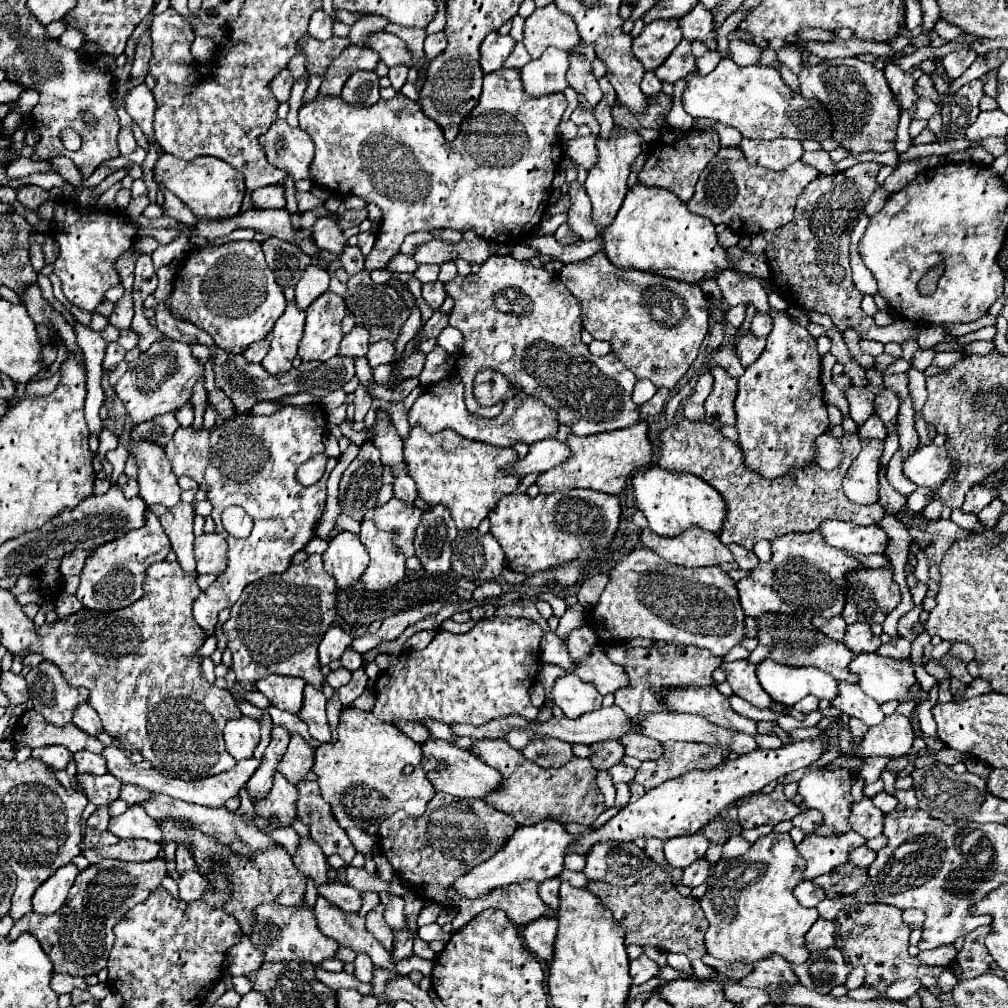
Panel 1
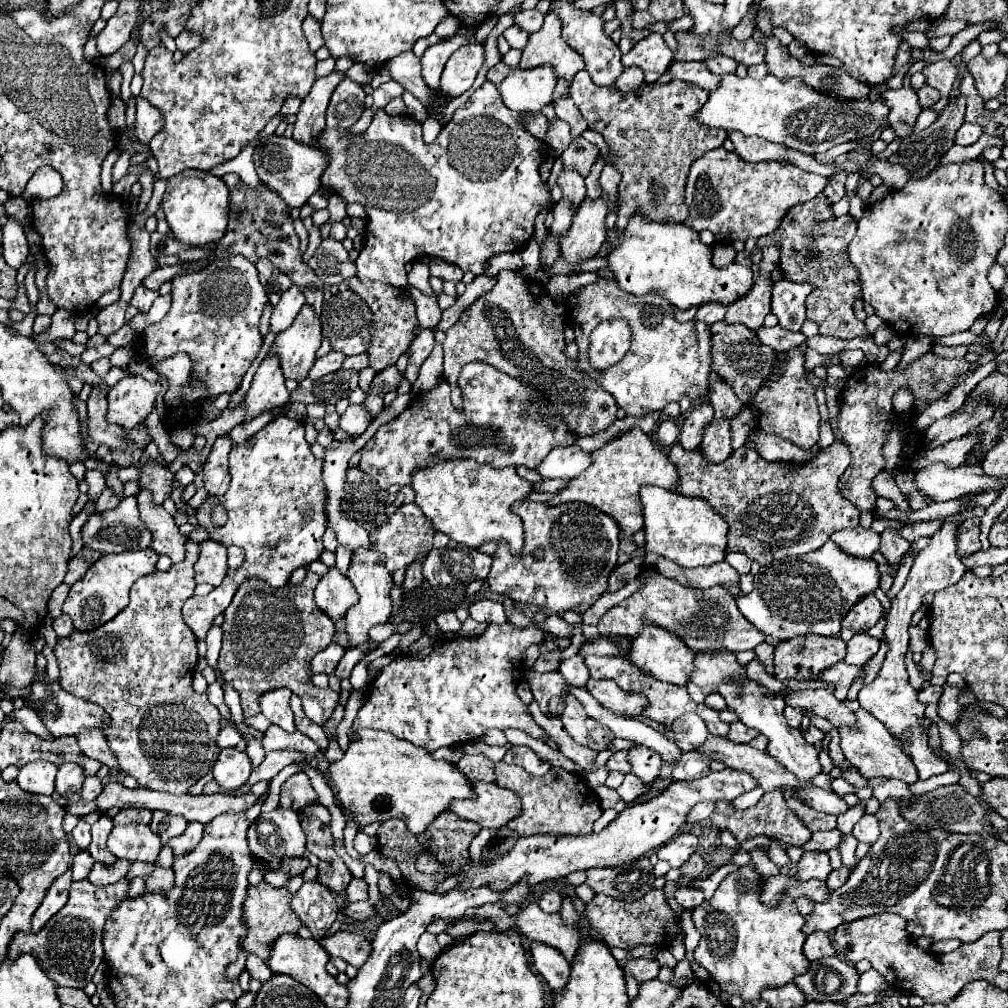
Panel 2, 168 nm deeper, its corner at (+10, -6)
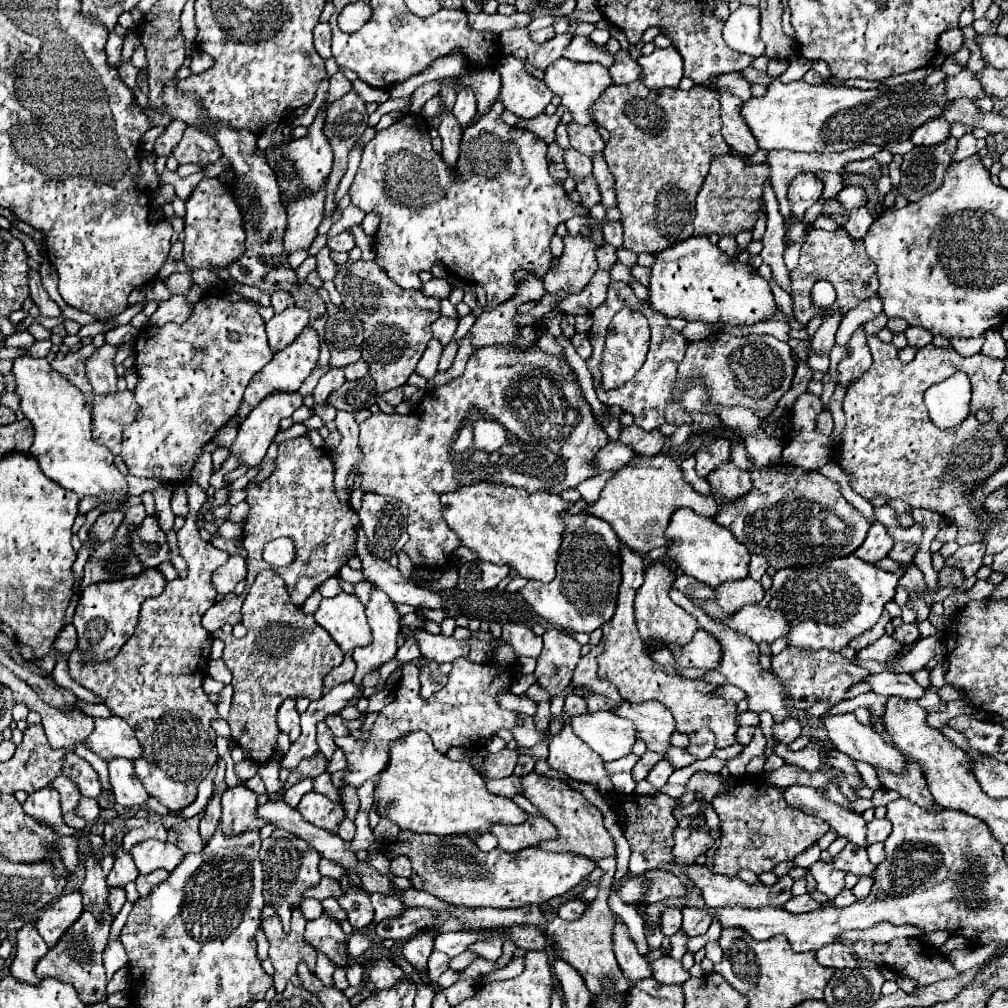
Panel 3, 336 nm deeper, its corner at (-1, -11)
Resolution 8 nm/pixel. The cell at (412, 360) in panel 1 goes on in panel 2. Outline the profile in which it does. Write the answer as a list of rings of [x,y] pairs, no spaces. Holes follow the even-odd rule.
[[[392,365],[388,369],[384,369],[382,373],[378,373],[372,381],[372,387],[370,387],[370,393],[372,395],[386,395],[388,391],[396,391],[398,383],[402,381],[402,375],[400,371]]]

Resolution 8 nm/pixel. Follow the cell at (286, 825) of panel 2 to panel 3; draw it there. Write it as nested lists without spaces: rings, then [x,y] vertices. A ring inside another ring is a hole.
[[[277,828],[277,830],[273,830],[273,834],[269,838],[263,840],[261,858],[263,858],[263,872],[265,872],[263,896],[267,902],[271,902],[275,906],[277,914],[283,920],[283,926],[289,926],[291,908],[301,902],[303,890],[309,886],[315,886],[321,880],[321,874],[317,870],[321,856],[315,848],[311,848],[309,842]]]

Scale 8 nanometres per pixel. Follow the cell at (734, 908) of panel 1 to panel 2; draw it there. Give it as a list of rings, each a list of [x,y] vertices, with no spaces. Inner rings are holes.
[[[740,867],[736,873],[730,873],[720,887],[716,889],[714,897],[710,901],[704,901],[698,909],[692,911],[692,921],[696,929],[700,931],[702,939],[694,951],[694,959],[710,971],[714,981],[720,983],[720,987],[730,993],[742,997],[744,1003],[756,1005],[760,1001],[762,989],[768,987],[782,987],[794,981],[800,973],[808,971],[810,961],[802,953],[802,945],[806,941],[806,935],[800,931],[804,925],[804,917],[796,911],[794,899],[784,897],[778,907],[766,907],[760,903],[760,873],[750,867]]]

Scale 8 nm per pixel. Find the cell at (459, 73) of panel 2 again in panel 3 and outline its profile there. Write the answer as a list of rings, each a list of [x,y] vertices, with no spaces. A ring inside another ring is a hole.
[[[465,86],[457,92],[457,102],[453,106],[453,114],[463,128],[473,122],[473,118],[477,114],[477,98],[469,86]]]

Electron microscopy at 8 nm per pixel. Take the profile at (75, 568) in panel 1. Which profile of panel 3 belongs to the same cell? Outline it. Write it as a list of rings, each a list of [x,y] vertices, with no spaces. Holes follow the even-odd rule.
[[[121,524],[115,538],[103,542],[85,564],[81,588],[87,588],[95,582],[103,580],[119,580],[129,578],[143,572],[143,566],[135,554],[129,550],[129,526]]]

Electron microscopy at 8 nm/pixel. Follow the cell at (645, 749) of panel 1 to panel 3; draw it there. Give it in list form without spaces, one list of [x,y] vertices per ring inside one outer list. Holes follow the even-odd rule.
[[[659,760],[659,762],[651,768],[651,772],[649,772],[649,776],[647,776],[647,782],[653,784],[655,788],[663,788],[665,782],[667,782],[667,778],[671,776],[671,772],[673,772],[673,766],[671,766],[667,760]]]

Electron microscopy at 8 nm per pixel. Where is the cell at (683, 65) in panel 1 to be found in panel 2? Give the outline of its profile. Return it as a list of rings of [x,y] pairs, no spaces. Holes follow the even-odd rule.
[[[672,63],[668,73],[672,75],[672,79],[682,79],[682,81],[694,83],[698,87],[704,87],[708,91],[712,91],[712,89],[716,89],[716,85],[720,85],[720,77],[714,75],[712,71],[708,71],[708,67],[704,63]]]

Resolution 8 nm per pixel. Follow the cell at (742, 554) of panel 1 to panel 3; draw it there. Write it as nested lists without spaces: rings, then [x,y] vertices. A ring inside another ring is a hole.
[[[751,556],[751,562],[749,562],[749,576],[753,578],[753,580],[759,580],[763,574],[765,574],[765,570],[769,568],[769,564],[767,564],[767,560],[763,558],[763,556]]]

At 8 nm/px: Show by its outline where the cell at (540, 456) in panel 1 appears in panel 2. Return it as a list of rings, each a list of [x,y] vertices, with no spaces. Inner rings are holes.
[[[578,445],[572,447],[556,447],[548,453],[548,457],[538,465],[538,473],[544,479],[572,479],[578,477],[592,463],[590,453],[582,451]]]

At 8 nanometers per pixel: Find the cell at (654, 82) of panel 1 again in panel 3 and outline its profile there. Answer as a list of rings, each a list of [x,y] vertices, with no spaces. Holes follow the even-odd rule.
[[[619,50],[615,54],[615,66],[609,70],[615,84],[631,84],[641,78],[641,68],[635,60],[631,60],[627,50]]]

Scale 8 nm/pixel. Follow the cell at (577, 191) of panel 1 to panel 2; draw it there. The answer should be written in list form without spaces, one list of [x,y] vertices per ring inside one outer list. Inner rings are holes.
[[[564,167],[558,175],[558,185],[564,191],[564,197],[570,199],[574,205],[580,203],[586,197],[586,187],[584,187],[584,177],[572,169],[572,167]]]

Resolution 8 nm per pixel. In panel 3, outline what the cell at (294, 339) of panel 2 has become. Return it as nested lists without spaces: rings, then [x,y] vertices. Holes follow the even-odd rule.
[[[305,326],[303,332],[295,338],[295,342],[291,342],[287,348],[279,350],[271,362],[259,372],[255,374],[255,378],[251,378],[249,386],[247,386],[247,394],[243,396],[243,406],[239,408],[239,422],[245,420],[245,416],[261,402],[263,396],[271,394],[271,392],[295,392],[301,388],[301,384],[305,382],[305,378],[311,374],[311,370],[315,368],[319,360],[319,336],[311,326]]]

